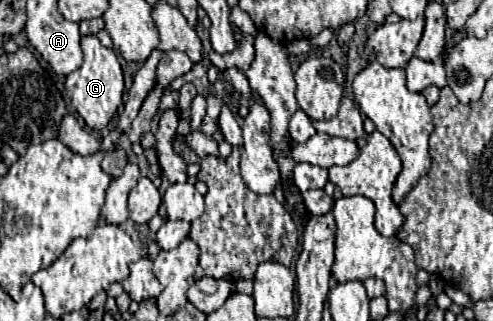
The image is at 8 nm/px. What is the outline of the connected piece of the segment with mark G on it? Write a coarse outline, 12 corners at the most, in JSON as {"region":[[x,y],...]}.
{"region":[[83,36],[83,64],[65,78],[71,104],[91,130],[123,100],[111,48]]}

